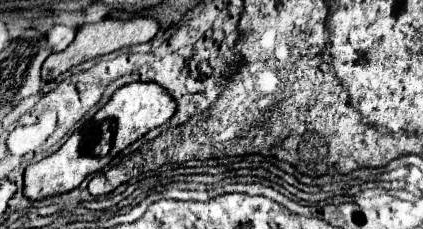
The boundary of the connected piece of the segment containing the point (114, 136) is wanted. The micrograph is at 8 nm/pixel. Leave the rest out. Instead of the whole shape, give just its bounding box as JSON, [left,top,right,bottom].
[23,82,175,200]

